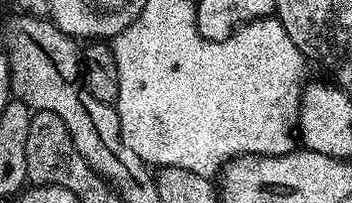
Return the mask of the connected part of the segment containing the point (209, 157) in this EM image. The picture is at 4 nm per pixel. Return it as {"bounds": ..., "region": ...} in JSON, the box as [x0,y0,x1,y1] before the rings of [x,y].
{"bounds":[116,16,307,179],"region":[[[271,16],[245,22],[223,42],[213,43],[205,56],[189,66],[183,78],[141,86],[130,82],[130,74],[124,72],[120,76],[120,96],[116,103],[124,144],[147,167],[184,168],[208,179],[213,179],[230,159],[243,154],[286,154],[296,146],[294,129],[298,124],[298,109],[302,107],[302,77],[306,66],[307,59],[292,44],[292,36],[284,32],[284,24],[280,24],[277,16]]]}

